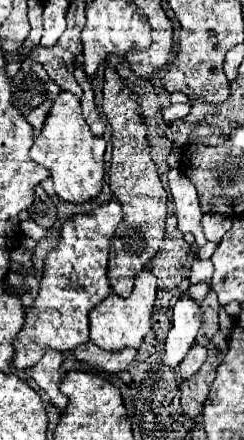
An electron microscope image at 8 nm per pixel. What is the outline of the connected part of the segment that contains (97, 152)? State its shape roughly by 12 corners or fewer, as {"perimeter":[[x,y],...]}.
{"perimeter":[[62,92],[30,150],[60,200],[104,184],[106,142]]}

